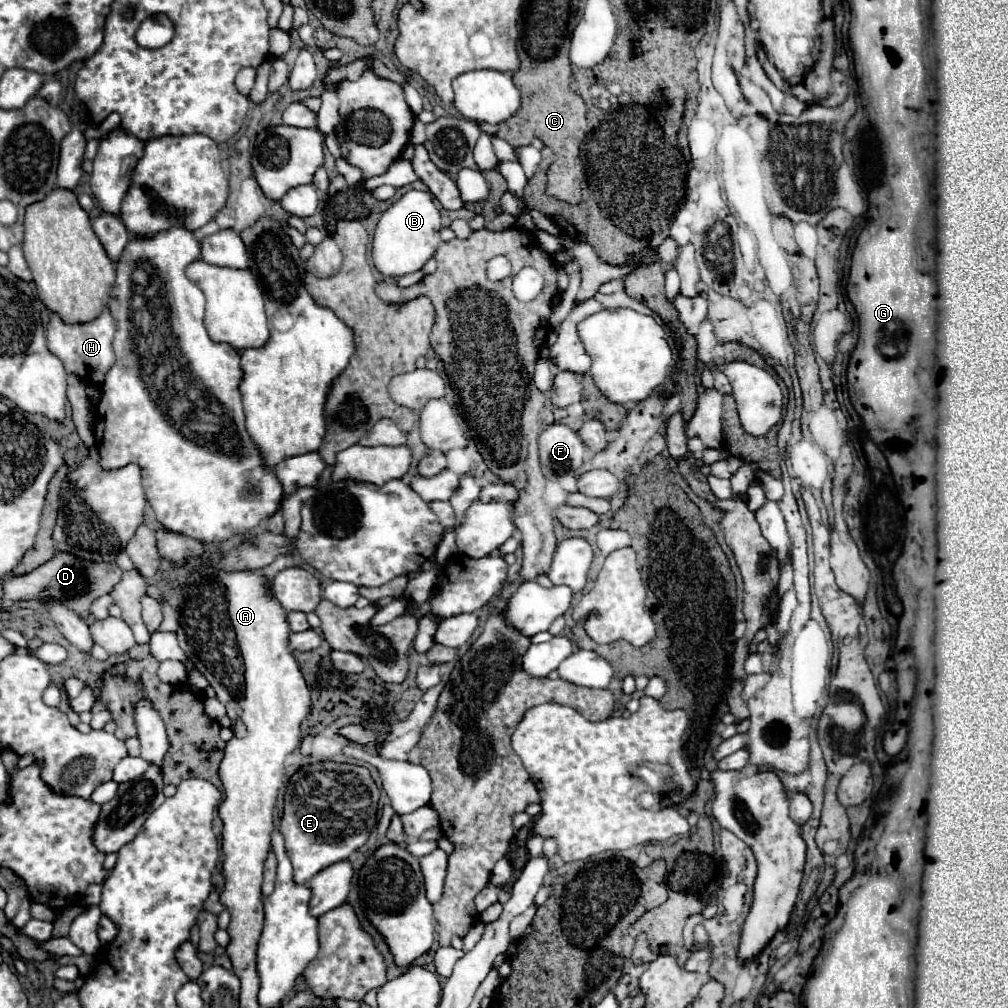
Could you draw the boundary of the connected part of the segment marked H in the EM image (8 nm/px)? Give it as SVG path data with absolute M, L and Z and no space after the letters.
M104 307L102 313L94 321L88 321L88 323L66 323L56 313L52 313L50 323L48 323L48 347L54 355L58 355L58 359L62 359L68 373L80 377L82 383L86 385L100 387L104 383L106 373L116 361L114 351L112 351L114 331L116 331L116 325L108 307Z

